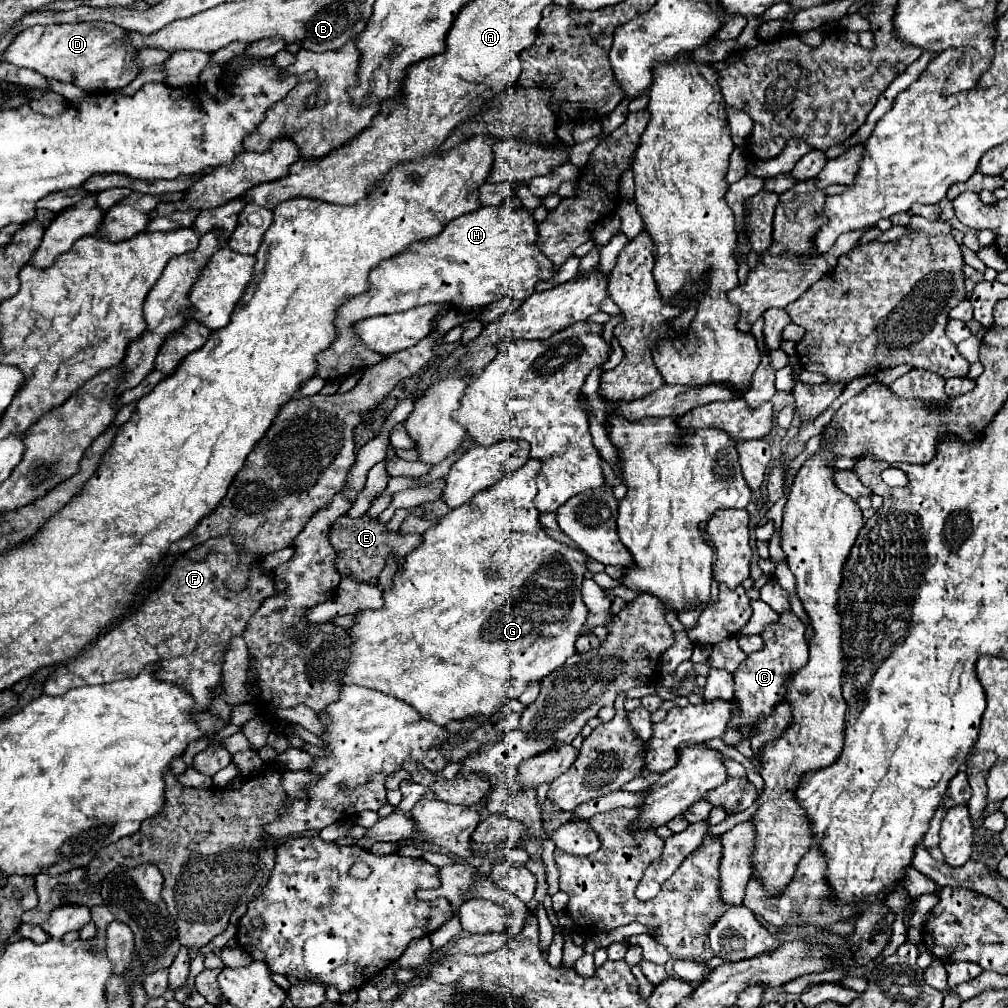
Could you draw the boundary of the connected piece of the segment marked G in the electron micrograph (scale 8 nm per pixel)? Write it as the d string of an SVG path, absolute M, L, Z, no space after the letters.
M530 458L522 468L504 474L494 486L478 492L464 506L450 510L436 526L422 534L422 544L406 556L402 570L394 576L392 590L384 590L384 606L380 610L364 610L356 614L356 624L352 626L352 660L344 676L344 684L358 684L366 688L380 690L398 700L404 700L412 708L416 708L422 716L430 716L430 720L438 726L448 724L448 720L462 720L478 714L480 718L490 718L496 706L504 704L508 698L518 698L524 686L532 680L542 680L546 674L558 670L572 654L576 654L576 638L580 636L580 628L584 628L588 618L588 608L582 602L582 580L586 574L588 556L572 546L554 542L540 524L540 512L534 506L534 478L542 468L542 460Z

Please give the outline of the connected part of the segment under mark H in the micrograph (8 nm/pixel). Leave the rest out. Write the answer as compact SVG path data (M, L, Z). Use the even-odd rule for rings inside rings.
M506 204L484 206L470 214L454 218L436 238L414 242L404 254L382 262L370 272L370 290L352 298L338 312L338 340L318 356L316 376L336 380L350 370L374 366L382 354L362 348L354 336L354 322L378 316L404 312L422 304L450 304L454 308L482 308L510 296L524 302L540 280L552 280L554 266L538 248L538 222L532 210L508 208Z

